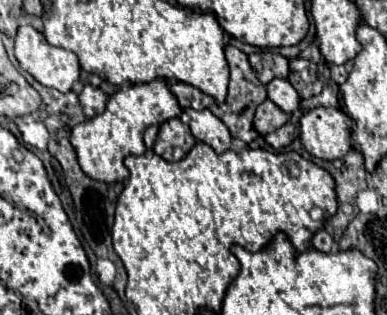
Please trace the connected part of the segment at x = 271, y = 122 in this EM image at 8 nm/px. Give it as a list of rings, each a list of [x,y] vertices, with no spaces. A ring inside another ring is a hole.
[[[269,99],[263,101],[257,111],[255,111],[255,119],[253,119],[253,125],[255,125],[255,131],[259,135],[267,135],[267,133],[273,133],[275,129],[279,129],[281,125],[285,125],[289,121],[289,113],[283,113],[275,103],[271,103]]]

